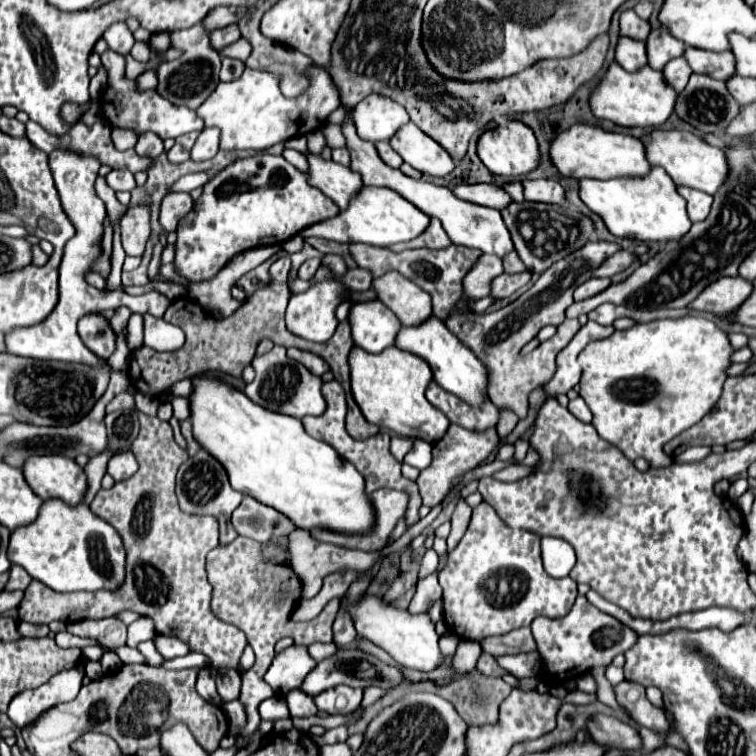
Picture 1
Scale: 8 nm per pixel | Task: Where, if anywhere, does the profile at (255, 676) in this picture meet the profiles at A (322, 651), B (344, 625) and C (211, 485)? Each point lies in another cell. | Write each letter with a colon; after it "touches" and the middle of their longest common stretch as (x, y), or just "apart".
A: touches (320, 642)
B: touches (333, 622)
C: touches (228, 543)

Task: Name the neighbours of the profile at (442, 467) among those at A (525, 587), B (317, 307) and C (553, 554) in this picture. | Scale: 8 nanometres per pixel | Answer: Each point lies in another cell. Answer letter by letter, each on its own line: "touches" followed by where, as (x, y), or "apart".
A: apart
B: apart
C: apart

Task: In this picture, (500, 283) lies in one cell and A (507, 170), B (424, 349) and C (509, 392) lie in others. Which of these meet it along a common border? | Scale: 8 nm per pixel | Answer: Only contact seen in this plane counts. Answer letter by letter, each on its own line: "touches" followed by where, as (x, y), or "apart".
A: apart
B: apart
C: touches (492, 279)

